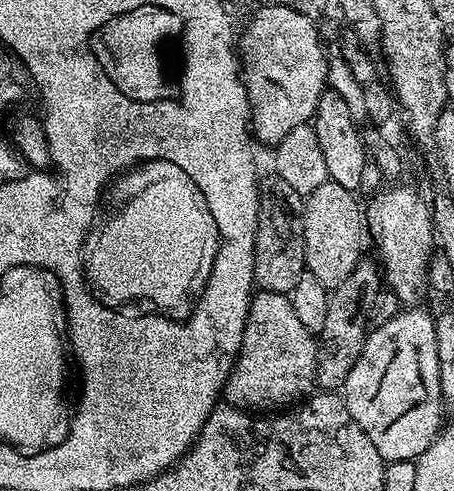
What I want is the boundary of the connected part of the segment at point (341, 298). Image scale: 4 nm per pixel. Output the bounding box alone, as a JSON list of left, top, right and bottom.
[316,259,382,391]

